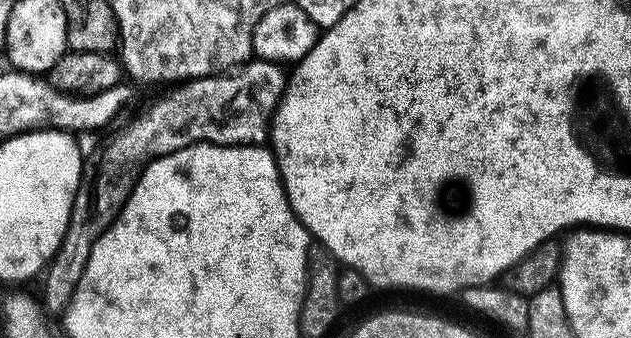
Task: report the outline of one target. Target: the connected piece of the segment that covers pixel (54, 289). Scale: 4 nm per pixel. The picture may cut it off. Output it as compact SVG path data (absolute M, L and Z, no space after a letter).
M249 60L231 72L221 73L219 76L194 78L179 85L173 94L156 103L141 117L138 116L128 124L104 137L100 145L92 152L89 160L81 167L81 180L76 190L74 204L71 208L71 218L63 236L60 250L52 258L44 272L44 300L43 307L56 316L63 315L74 288L77 287L82 273L85 272L86 261L96 243L96 238L116 218L121 207L129 196L136 179L136 173L143 164L154 158L161 158L173 154L187 146L194 146L198 142L208 142L212 146L261 146L269 141L272 116L275 114L284 90L288 86L289 75L285 67L279 62L265 62L263 60Z

